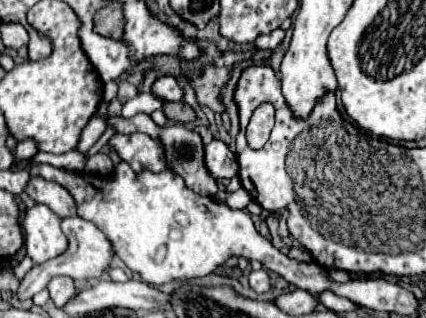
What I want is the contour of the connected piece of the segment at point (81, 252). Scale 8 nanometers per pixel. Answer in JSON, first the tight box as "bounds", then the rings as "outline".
{"bounds":[18,216,112,300],"outline":[[[68,216],[68,218],[62,218],[60,226],[62,226],[64,236],[68,236],[68,248],[60,256],[34,266],[24,276],[24,280],[18,286],[18,300],[30,300],[36,292],[46,288],[46,284],[54,276],[70,276],[74,280],[90,280],[90,278],[98,278],[108,268],[108,262],[112,258],[112,248],[110,248],[110,242],[106,240],[106,236],[102,236],[102,232],[94,224],[90,224],[88,220],[84,220],[80,216]]]}

